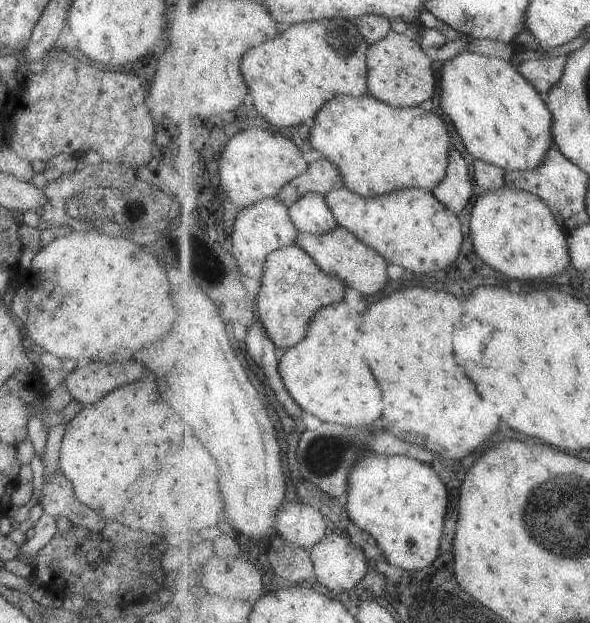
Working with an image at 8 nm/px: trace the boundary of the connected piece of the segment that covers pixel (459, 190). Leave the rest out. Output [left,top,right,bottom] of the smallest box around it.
[433,147,475,214]

